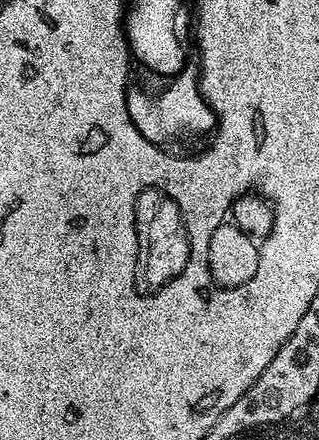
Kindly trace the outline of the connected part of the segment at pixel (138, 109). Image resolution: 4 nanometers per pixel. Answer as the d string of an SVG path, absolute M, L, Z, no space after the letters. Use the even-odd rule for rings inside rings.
M188 61L181 73L174 75L165 88L159 90L155 86L147 88L138 86L135 80L128 81L126 88L126 107L129 118L137 130L155 145L167 146L183 138L191 138L197 134L212 133L218 125L214 107L205 100L199 86L200 63Z

